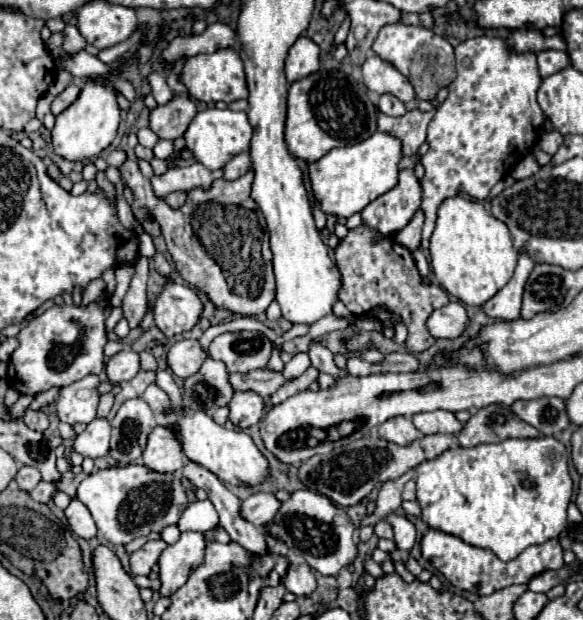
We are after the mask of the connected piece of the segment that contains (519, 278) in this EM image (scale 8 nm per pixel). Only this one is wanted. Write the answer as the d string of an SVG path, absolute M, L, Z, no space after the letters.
M520 253L516 271L512 281L508 281L508 285L504 289L500 289L500 293L496 293L496 297L488 299L484 303L484 313L496 321L514 321L520 317L520 305L522 305L522 291L526 285L526 279L530 275L534 267L534 261Z

